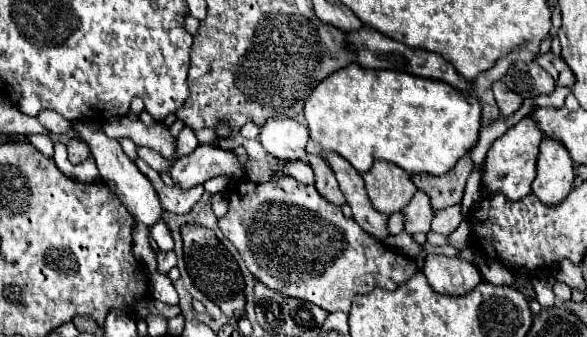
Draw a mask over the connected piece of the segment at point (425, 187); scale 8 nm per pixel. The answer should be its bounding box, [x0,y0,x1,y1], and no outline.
[413,153,475,211]

